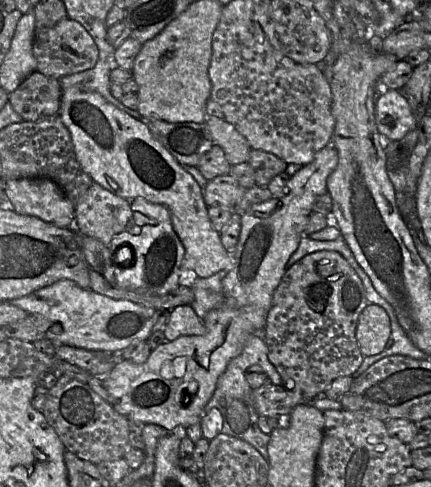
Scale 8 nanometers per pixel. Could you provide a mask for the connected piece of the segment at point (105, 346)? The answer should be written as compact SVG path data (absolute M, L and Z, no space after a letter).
M60 280L41 288L29 295L10 301L11 304L23 309L30 315L39 314L47 318L52 326L47 332L47 339L56 347L67 345L91 351L115 352L122 350L122 357L129 360L137 343L147 341L156 322L156 311L146 308L130 300L116 300L96 293L90 288L81 288L74 281Z

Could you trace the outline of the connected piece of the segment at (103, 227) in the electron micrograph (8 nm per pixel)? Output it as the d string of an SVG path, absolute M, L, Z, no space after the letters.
M93 182L76 203L74 228L80 235L95 238L108 246L114 235L126 230L126 226L132 218L130 201Z

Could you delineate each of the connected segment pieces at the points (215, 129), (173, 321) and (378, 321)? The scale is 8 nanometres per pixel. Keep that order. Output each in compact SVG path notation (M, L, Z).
M207 116L206 124L213 144L220 146L231 165L247 162L251 147L247 140L224 119Z
M181 305L170 311L169 319L164 328L167 341L173 341L182 336L203 335L206 328L190 305Z
M370 303L361 311L355 337L361 354L371 356L382 352L390 339L390 323L386 312Z

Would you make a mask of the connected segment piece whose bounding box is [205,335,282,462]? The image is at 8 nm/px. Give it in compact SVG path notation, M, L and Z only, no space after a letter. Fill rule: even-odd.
M250 335L245 342L242 352L230 360L226 369L218 378L213 396L206 405L205 413L214 408L218 409L223 417L222 432L251 444L268 462L270 435L265 434L259 428L258 418L260 415L254 407L252 399L253 389L246 380L247 369L255 364L260 365L264 369L274 385L282 385L280 374L268 358L268 347L265 339L257 335Z

